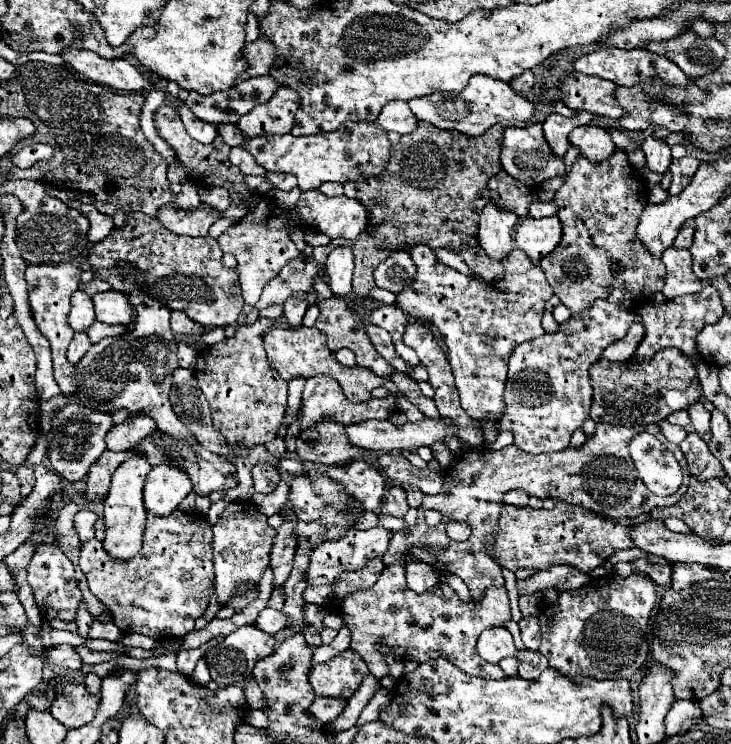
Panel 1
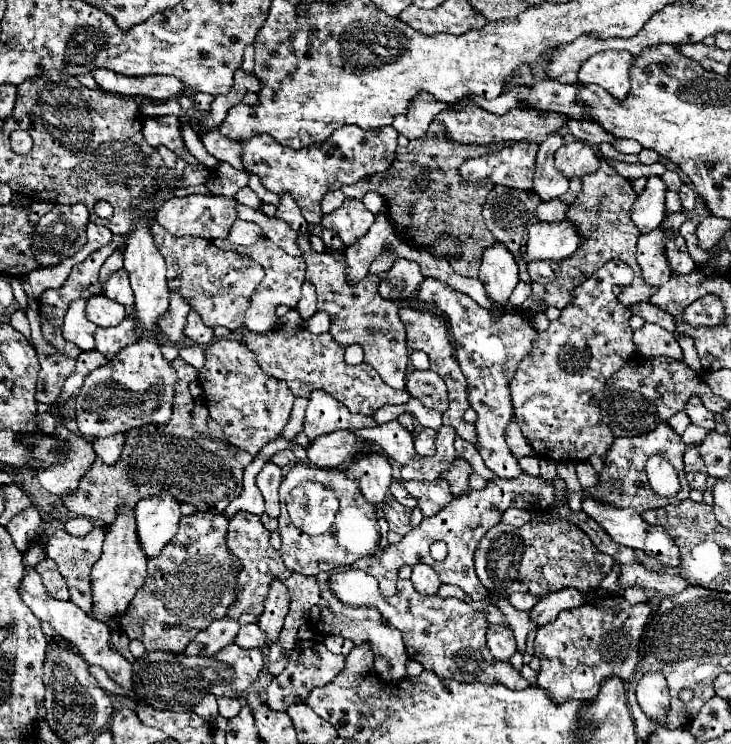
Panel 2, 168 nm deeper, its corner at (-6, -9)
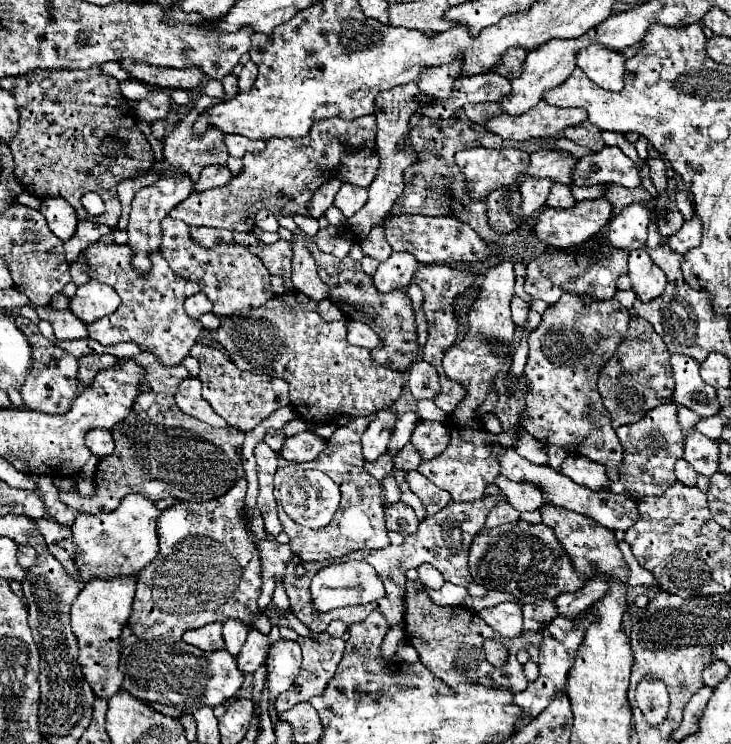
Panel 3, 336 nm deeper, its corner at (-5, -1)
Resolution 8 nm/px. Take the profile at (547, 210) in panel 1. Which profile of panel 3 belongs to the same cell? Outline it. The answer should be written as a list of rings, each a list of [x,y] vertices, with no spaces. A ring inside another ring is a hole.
[[[553,183],[551,193],[547,197],[547,207],[557,207],[557,209],[565,209],[565,207],[573,207],[577,201],[571,195],[571,189],[563,183]]]

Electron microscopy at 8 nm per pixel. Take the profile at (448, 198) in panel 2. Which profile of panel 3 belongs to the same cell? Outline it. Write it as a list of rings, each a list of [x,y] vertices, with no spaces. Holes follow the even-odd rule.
[[[423,117],[417,127],[411,129],[409,141],[411,149],[417,155],[417,163],[407,167],[405,173],[405,191],[393,205],[393,215],[429,215],[429,217],[455,217],[475,229],[485,245],[495,241],[497,231],[493,231],[487,223],[487,203],[475,201],[469,197],[467,181],[461,175],[461,169],[455,165],[453,157],[445,155],[445,135],[439,125],[441,121]]]

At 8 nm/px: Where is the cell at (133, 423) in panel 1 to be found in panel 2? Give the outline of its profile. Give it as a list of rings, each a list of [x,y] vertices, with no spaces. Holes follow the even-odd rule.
[[[112,435],[112,437],[104,437],[104,439],[94,439],[94,441],[92,441],[94,453],[96,453],[106,465],[116,463],[116,459],[120,457],[122,445],[124,445],[124,435]]]

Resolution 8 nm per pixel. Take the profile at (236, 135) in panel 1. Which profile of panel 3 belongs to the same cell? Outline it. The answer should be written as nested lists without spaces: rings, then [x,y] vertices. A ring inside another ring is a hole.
[[[367,115],[361,119],[353,121],[343,121],[343,119],[325,119],[313,125],[311,133],[301,139],[277,139],[271,137],[267,141],[267,147],[259,153],[245,153],[243,157],[243,173],[235,175],[225,187],[215,187],[209,191],[193,191],[185,201],[181,201],[177,207],[171,209],[169,217],[179,219],[191,227],[215,227],[215,229],[227,229],[227,231],[247,231],[247,221],[253,221],[253,215],[259,209],[269,209],[273,213],[285,211],[285,213],[299,213],[299,215],[309,215],[307,203],[311,201],[313,193],[327,181],[333,179],[341,167],[341,157],[347,155],[351,149],[369,149],[375,151],[375,137],[377,137],[377,117]]]

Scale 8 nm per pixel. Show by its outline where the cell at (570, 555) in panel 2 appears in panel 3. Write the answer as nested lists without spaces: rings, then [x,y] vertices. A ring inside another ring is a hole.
[[[521,519],[477,533],[469,551],[469,571],[475,583],[487,589],[511,593],[521,603],[553,599],[561,593],[577,591],[587,583],[587,577],[575,571],[573,561],[555,537],[553,527]]]

